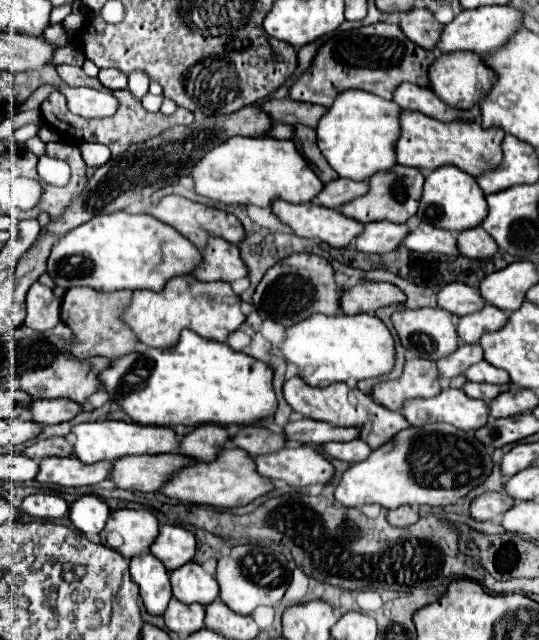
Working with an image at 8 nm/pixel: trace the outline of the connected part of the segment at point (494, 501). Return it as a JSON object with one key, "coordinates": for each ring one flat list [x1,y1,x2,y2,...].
{"coordinates":[[484,492,472,500,470,516,474,520,492,520,492,518,502,516,502,512,506,512,506,508,510,508,512,504,514,504,514,500,506,494]]}

